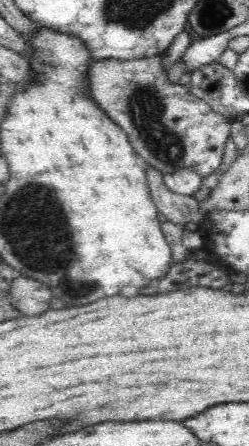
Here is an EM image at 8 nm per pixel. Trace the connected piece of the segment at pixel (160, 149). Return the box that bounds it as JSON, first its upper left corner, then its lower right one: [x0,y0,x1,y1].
[87,51,231,178]

